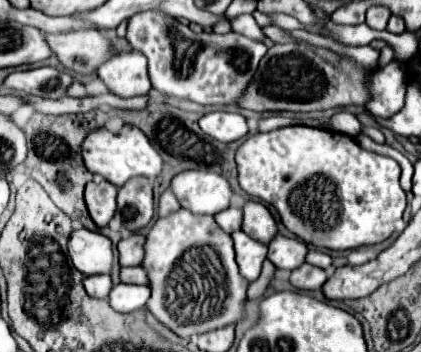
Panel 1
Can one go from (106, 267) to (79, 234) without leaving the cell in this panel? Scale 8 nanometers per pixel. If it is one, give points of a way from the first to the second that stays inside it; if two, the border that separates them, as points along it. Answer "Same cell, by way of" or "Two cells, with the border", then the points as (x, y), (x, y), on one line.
Same cell, by way of (96, 244)

